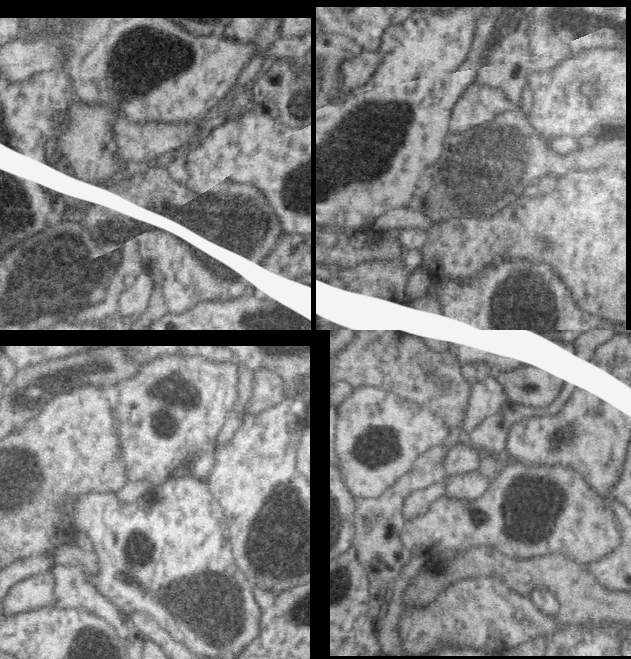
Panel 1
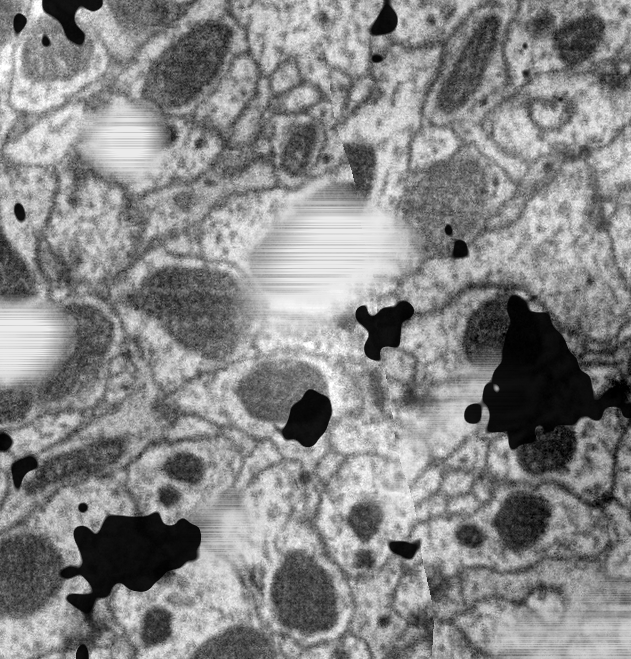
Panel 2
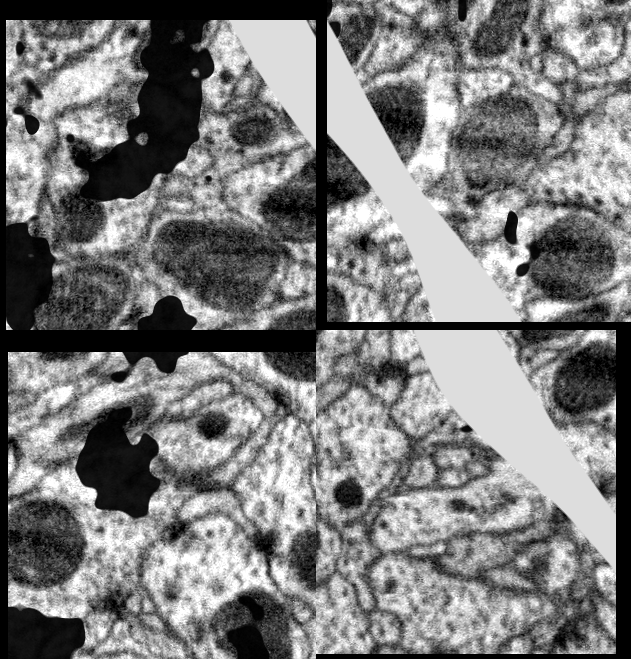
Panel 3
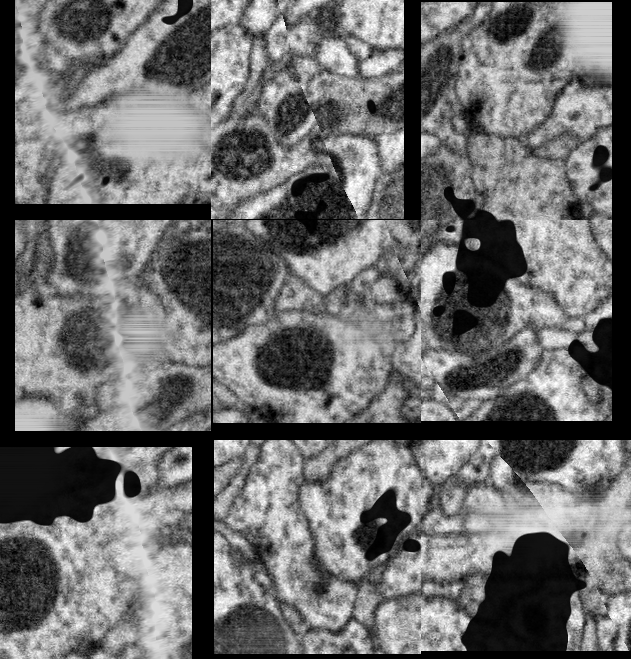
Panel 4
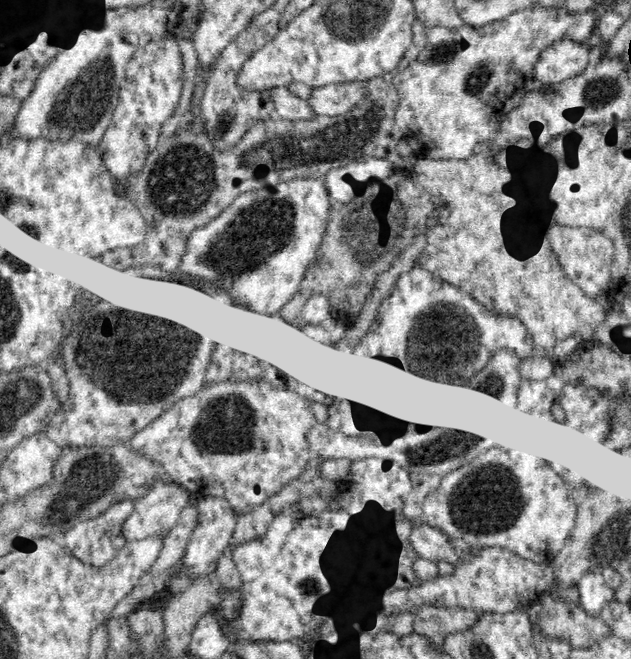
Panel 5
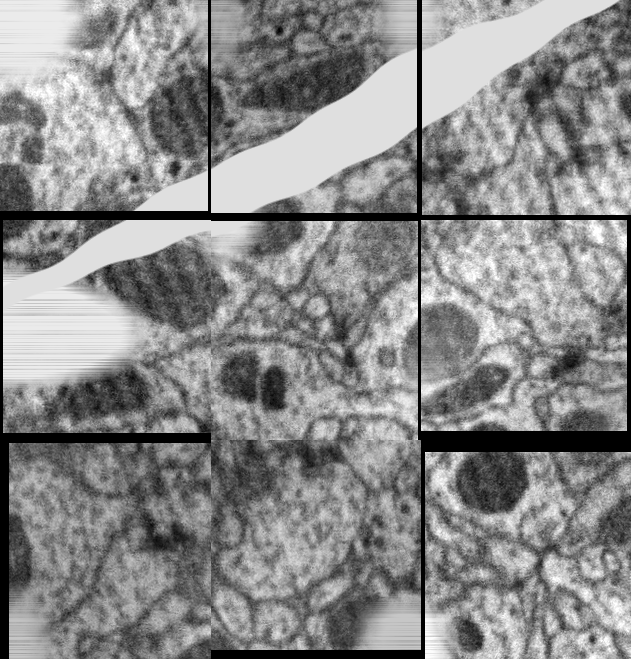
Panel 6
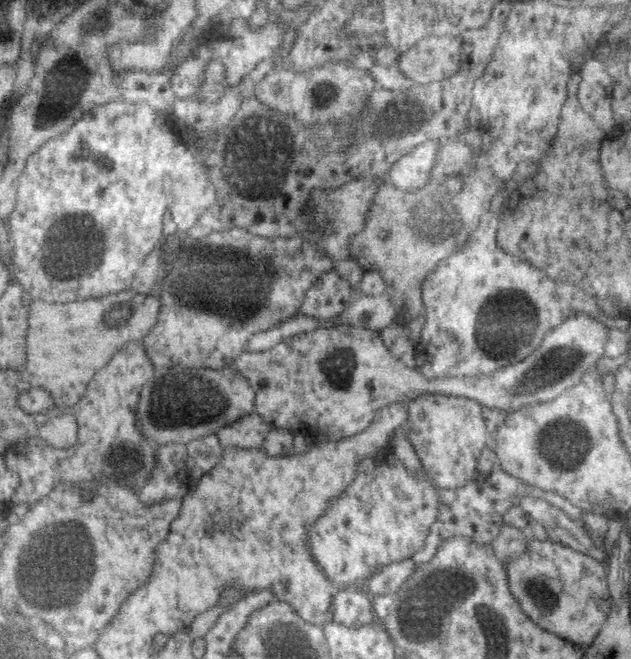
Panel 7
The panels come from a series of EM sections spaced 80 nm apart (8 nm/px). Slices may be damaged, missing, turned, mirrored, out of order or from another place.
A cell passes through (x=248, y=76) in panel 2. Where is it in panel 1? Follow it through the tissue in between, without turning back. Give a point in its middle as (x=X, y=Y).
(x=243, y=28)

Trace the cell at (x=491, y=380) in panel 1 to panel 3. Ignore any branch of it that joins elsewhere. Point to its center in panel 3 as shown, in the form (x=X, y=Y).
(x=429, y=398)

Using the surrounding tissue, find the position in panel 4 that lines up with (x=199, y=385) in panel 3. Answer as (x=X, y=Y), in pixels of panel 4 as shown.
(x=194, y=405)

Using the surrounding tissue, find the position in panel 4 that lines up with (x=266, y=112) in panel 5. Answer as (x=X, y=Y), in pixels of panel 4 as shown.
(x=323, y=69)

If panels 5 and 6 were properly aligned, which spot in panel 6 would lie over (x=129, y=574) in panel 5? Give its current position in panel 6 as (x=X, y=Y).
(x=145, y=509)

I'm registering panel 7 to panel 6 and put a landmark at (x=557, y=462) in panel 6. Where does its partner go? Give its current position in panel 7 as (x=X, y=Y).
(x=627, y=425)

